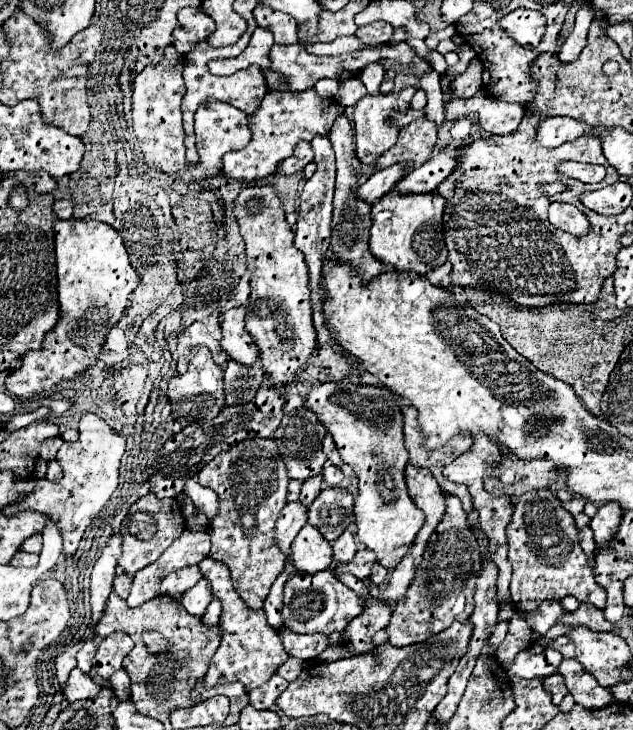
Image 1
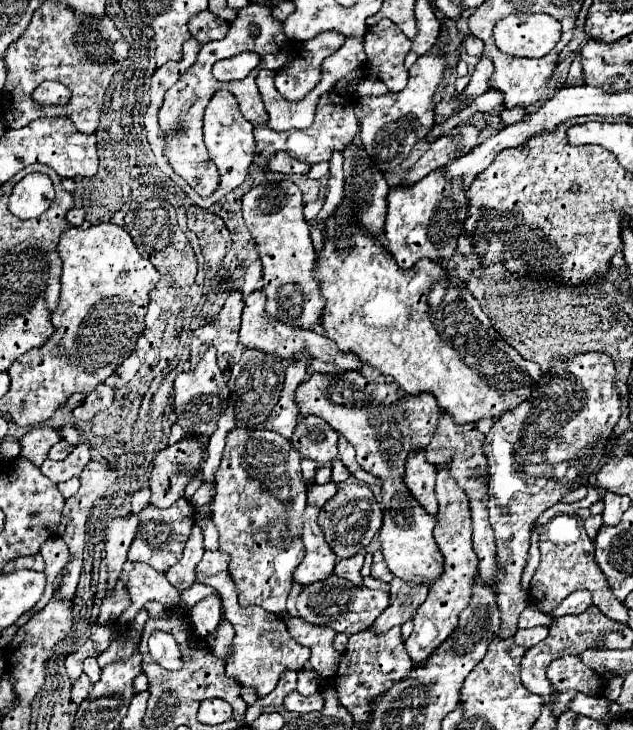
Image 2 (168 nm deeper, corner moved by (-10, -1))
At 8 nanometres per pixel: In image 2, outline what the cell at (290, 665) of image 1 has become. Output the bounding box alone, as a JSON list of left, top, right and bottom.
[297,669,317,697]

